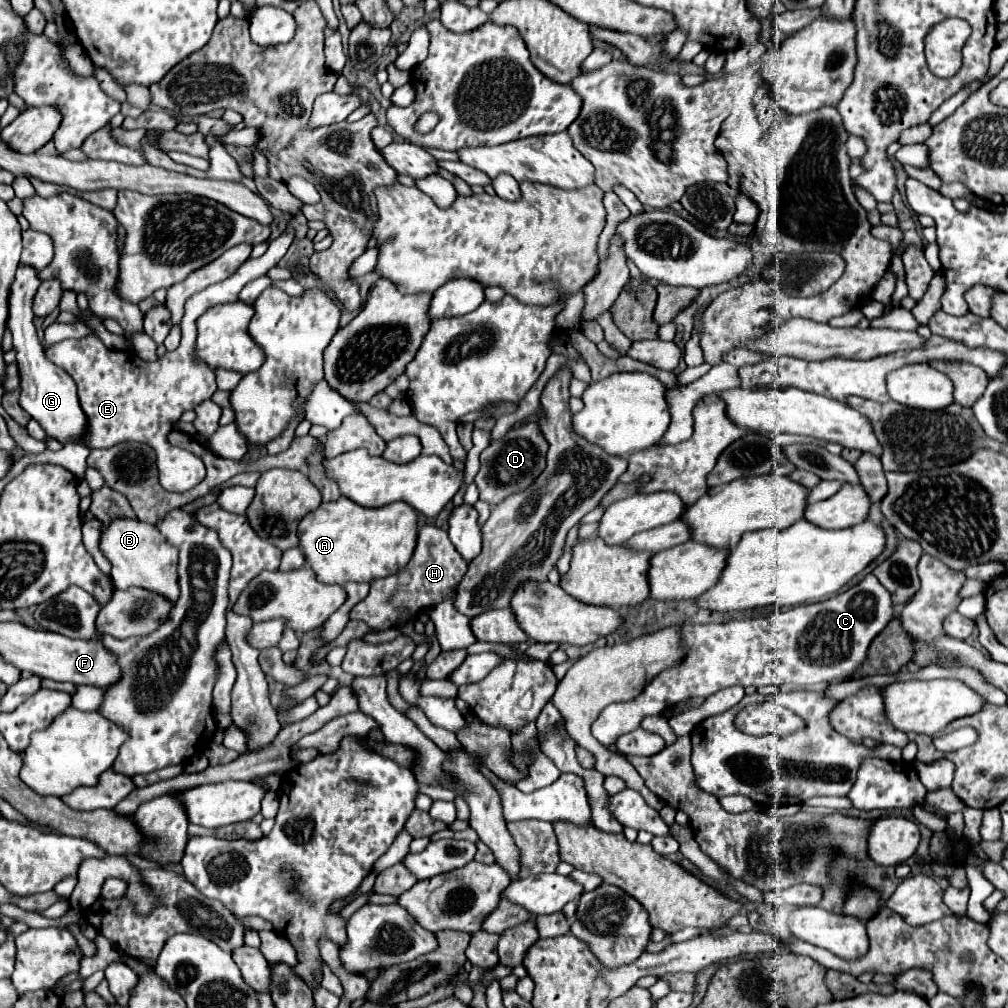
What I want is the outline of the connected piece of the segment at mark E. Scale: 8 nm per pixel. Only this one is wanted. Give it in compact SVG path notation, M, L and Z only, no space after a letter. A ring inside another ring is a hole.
M289 226L283 236L269 242L269 248L261 258L249 258L231 278L191 296L185 304L185 316L181 320L183 334L179 348L175 352L167 352L155 362L143 362L134 351L109 350L99 338L67 340L45 350L47 358L63 368L79 388L79 402L87 416L87 436L83 436L83 444L89 448L111 448L125 440L145 442L157 452L157 468L161 476L159 482L165 490L185 492L197 486L205 478L205 466L201 458L167 442L167 434L173 428L171 422L177 422L185 410L193 410L217 390L213 370L195 358L197 318L215 304L235 302L247 282L267 274L273 266L277 266L293 240L295 230Z

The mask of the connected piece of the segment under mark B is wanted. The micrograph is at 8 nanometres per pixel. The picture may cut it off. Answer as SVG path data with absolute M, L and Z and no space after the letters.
M111 518L111 522L101 528L99 550L111 562L111 580L115 588L125 590L129 586L143 586L151 592L163 594L171 602L179 598L177 550L165 542L153 524L137 518Z

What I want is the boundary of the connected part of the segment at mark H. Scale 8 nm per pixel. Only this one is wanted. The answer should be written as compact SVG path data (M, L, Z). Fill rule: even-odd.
M423 526L417 534L415 556L399 572L401 574L373 580L369 596L351 610L351 618L367 622L371 628L373 626L381 626L381 630L393 628L401 614L417 614L421 608L429 608L445 600L451 588L455 588L461 582L463 574L467 572L467 562L459 556L445 530L437 526Z

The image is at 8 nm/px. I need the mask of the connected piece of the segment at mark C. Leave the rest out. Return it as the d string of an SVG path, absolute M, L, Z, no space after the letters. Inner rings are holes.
M867 574L859 584L849 588L843 594L837 594L829 600L815 602L815 604L801 604L789 610L775 610L769 616L759 616L748 620L731 620L723 624L697 624L697 626L683 626L683 644L687 648L687 658L681 666L661 672L653 682L645 686L645 692L639 694L631 702L612 703L607 710L599 714L593 722L591 732L603 746L613 746L619 736L629 734L641 726L645 716L659 716L663 710L671 708L677 702L685 702L693 696L711 696L729 686L783 686L783 684L797 684L797 686L819 686L829 684L835 678L851 676L867 658L869 644L873 638L889 624L893 618L891 608L891 594L879 584L873 574Z

